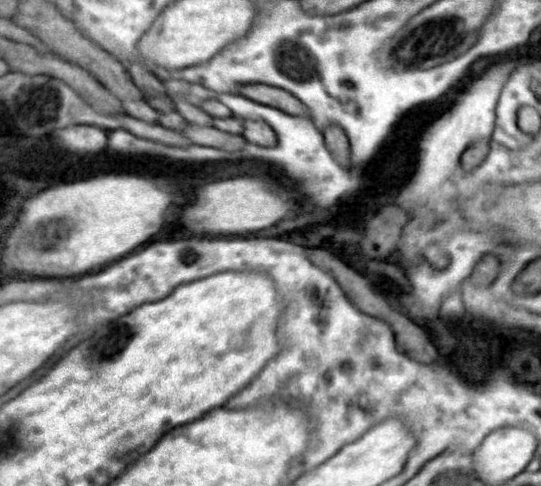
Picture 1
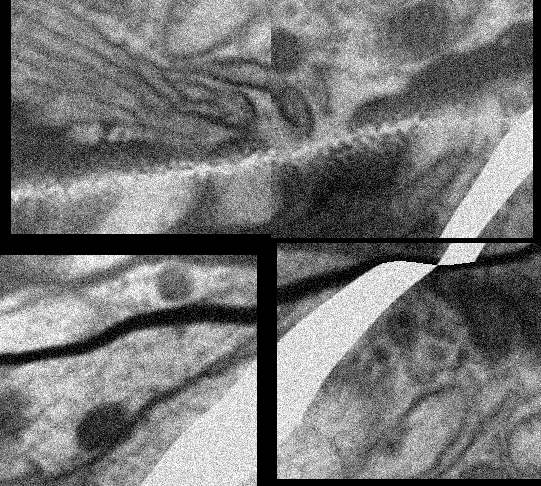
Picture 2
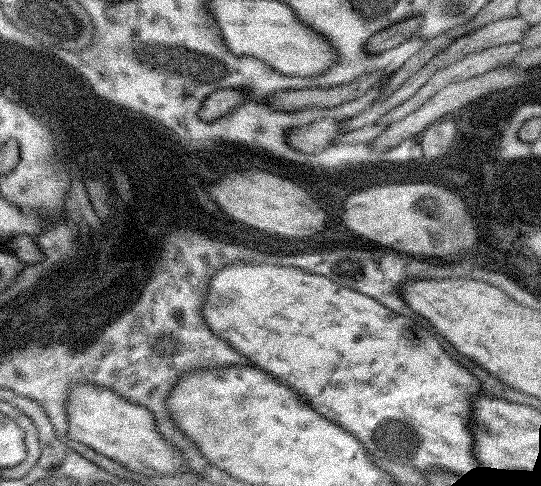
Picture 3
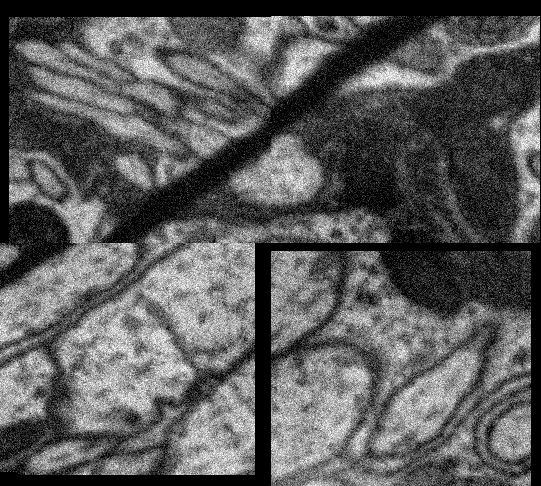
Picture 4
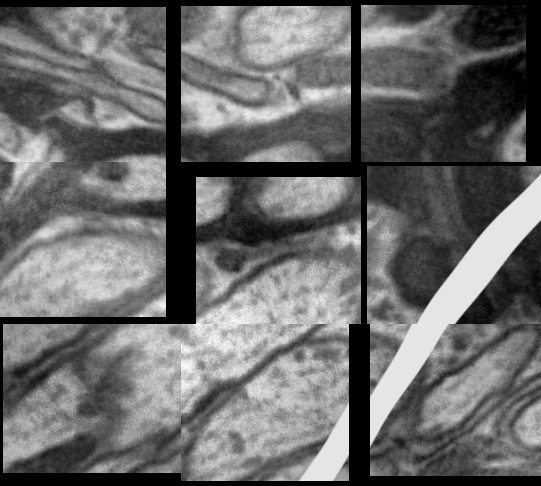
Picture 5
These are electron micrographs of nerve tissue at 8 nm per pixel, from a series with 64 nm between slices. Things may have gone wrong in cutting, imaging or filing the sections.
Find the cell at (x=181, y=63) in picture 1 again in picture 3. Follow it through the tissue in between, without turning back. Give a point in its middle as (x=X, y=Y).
(x=264, y=30)

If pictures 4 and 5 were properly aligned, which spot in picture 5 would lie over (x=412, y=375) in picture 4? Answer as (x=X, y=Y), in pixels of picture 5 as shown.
(x=441, y=375)

